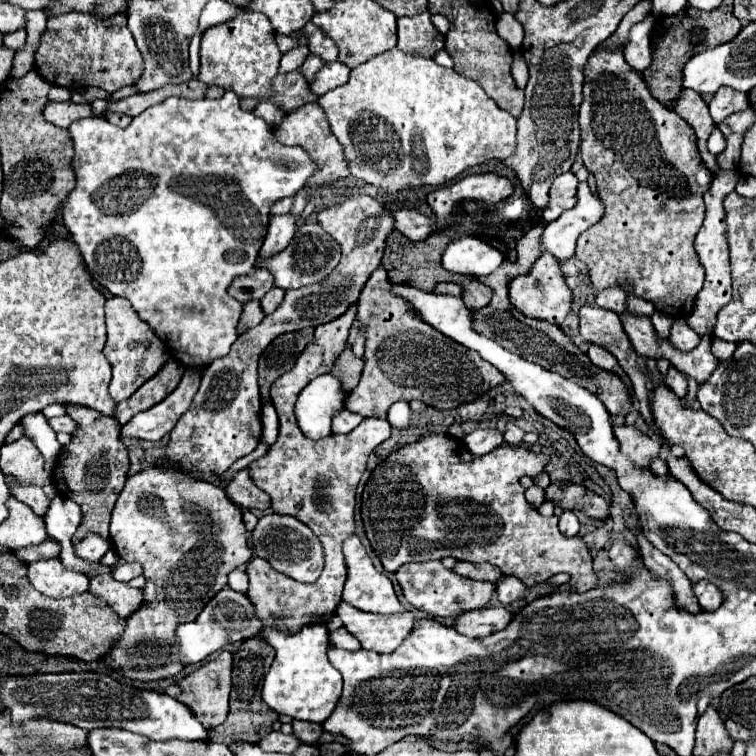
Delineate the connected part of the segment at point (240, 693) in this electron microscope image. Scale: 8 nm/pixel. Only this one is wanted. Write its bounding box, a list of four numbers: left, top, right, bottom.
[209,639,279,745]

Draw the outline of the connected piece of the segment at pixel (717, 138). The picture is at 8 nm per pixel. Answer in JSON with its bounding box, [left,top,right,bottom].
[709,129,725,155]

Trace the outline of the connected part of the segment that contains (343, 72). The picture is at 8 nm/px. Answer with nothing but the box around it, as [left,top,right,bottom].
[311,61,351,95]

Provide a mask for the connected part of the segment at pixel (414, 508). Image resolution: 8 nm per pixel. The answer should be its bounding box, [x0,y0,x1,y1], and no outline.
[361,433,597,593]

